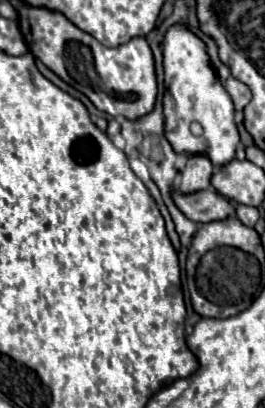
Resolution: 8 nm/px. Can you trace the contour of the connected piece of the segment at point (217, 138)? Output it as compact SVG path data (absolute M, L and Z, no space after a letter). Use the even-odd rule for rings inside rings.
M182 25L168 29L164 37L164 85L166 97L164 107L164 137L170 141L176 153L186 157L204 155L212 165L224 165L234 159L236 145L240 141L234 123L234 105L222 83L218 83L216 73L210 67L204 43ZM198 121L202 125L202 135L196 137L190 131L190 123Z

